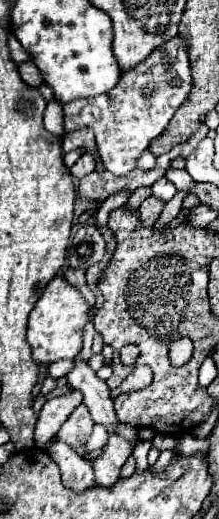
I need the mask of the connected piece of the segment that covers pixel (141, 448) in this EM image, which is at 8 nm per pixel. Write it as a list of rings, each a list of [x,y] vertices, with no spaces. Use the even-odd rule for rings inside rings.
[[[151,438],[149,440],[139,440],[135,444],[135,450],[133,450],[133,458],[137,460],[137,470],[147,470],[149,462],[147,462],[147,452],[151,450]]]

